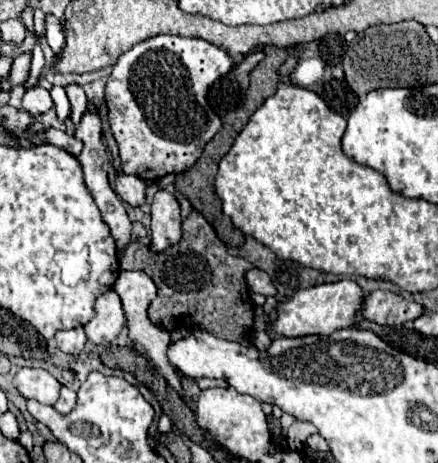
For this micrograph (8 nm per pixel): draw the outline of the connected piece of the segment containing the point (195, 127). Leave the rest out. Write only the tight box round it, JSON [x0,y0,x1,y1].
[104,35,232,181]

